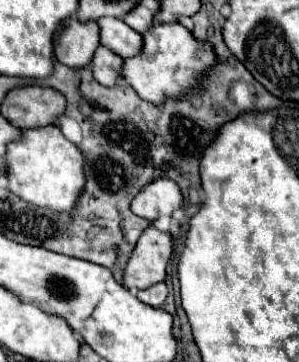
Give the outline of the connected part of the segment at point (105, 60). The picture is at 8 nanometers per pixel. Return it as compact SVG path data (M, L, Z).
M98 47L92 57L94 79L102 85L116 85L116 81L120 77L120 63L122 63L122 59L116 53L112 53L106 47Z

